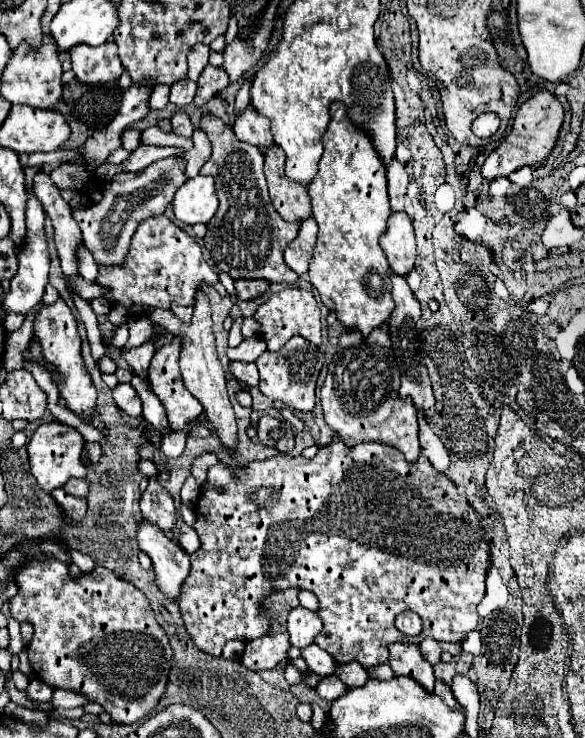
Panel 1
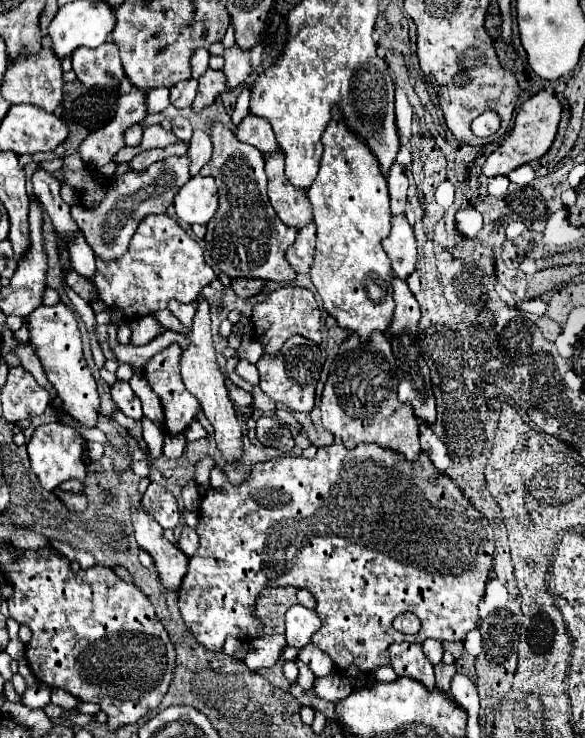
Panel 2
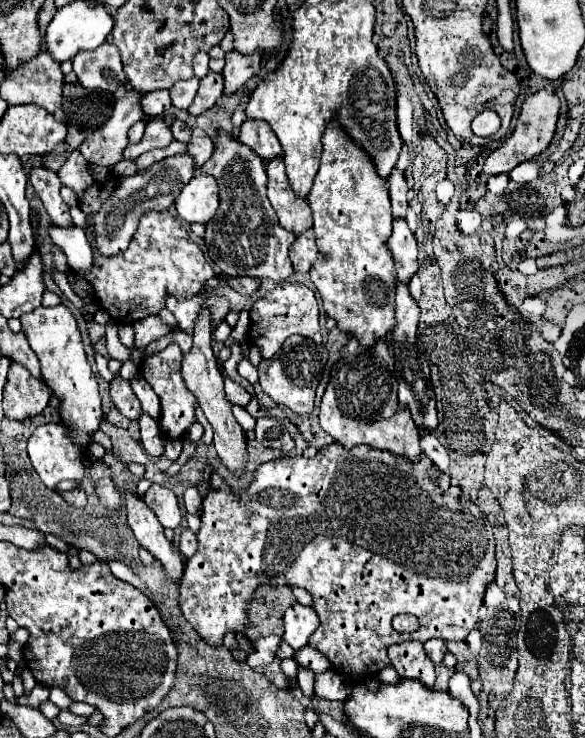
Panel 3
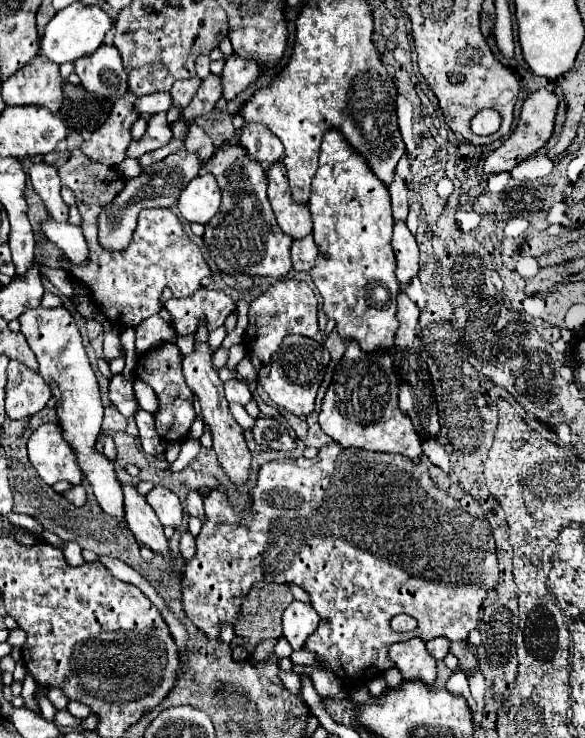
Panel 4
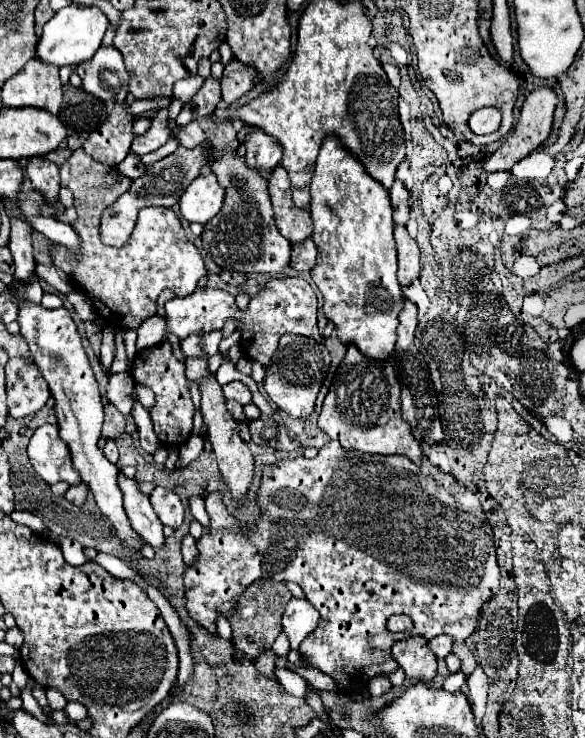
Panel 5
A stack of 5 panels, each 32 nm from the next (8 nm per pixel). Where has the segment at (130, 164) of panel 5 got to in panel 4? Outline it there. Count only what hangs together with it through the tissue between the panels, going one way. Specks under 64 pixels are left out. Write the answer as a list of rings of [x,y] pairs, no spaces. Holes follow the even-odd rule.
[[[126,158],[124,162],[120,162],[118,170],[120,170],[120,174],[124,178],[136,178],[142,172],[142,166],[140,166],[140,162],[136,158]]]

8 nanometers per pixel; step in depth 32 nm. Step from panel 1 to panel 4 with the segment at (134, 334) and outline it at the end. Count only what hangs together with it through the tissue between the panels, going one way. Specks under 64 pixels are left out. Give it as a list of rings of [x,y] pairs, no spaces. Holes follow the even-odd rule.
[[[158,314],[152,316],[152,318],[146,318],[136,330],[136,350],[138,352],[148,350],[162,340],[176,343],[176,334],[170,330],[168,322]]]

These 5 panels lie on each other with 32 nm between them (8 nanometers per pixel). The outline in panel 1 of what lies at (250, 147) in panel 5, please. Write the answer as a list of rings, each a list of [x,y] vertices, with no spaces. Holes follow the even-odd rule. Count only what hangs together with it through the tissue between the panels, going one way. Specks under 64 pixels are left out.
[[[246,108],[246,112],[234,122],[234,134],[238,140],[244,140],[248,144],[258,146],[262,152],[274,146],[274,138],[270,132],[270,120],[264,116],[258,116],[254,108]]]

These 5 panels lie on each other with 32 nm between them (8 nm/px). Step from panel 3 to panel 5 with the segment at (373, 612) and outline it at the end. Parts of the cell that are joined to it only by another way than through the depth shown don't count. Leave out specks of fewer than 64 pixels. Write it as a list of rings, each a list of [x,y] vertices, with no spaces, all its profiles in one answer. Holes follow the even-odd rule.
[[[330,440],[312,460],[304,456],[286,458],[266,468],[260,504],[264,504],[264,516],[258,520],[256,528],[244,534],[242,530],[214,528],[214,524],[236,524],[236,520],[226,512],[220,494],[206,498],[210,530],[198,540],[200,556],[196,564],[186,568],[186,608],[198,624],[208,632],[216,632],[216,614],[228,618],[234,600],[238,600],[250,582],[258,578],[296,582],[320,612],[317,628],[298,649],[303,656],[302,663],[334,678],[342,694],[362,692],[372,678],[388,676],[398,670],[390,648],[404,636],[420,634],[434,638],[438,634],[450,634],[456,642],[464,642],[478,626],[482,604],[498,592],[500,570],[496,564],[492,528],[478,496],[460,486],[426,456],[422,456],[422,464],[416,466],[404,456],[346,452],[338,440]],[[392,614],[410,616],[414,628],[402,634],[388,632],[386,620]]]

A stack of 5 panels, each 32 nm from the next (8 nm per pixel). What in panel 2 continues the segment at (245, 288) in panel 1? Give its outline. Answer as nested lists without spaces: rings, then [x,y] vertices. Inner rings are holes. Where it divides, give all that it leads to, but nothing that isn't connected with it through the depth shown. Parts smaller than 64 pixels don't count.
[[[234,278],[232,280],[232,290],[240,298],[250,298],[258,294],[262,288],[264,288],[264,280],[258,280],[258,278]]]

